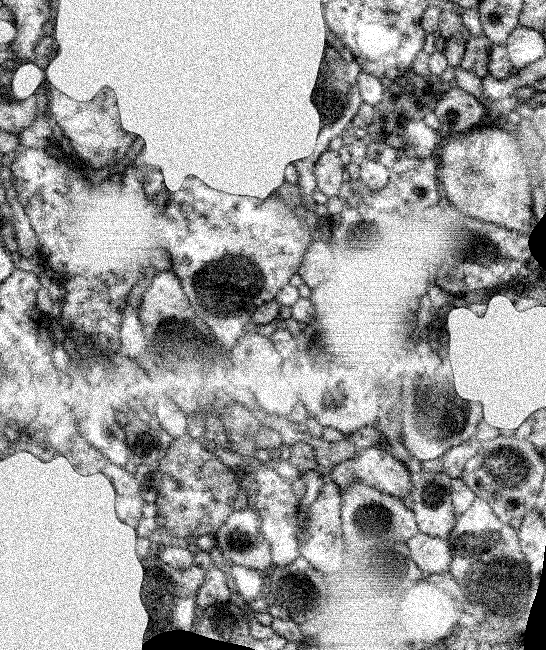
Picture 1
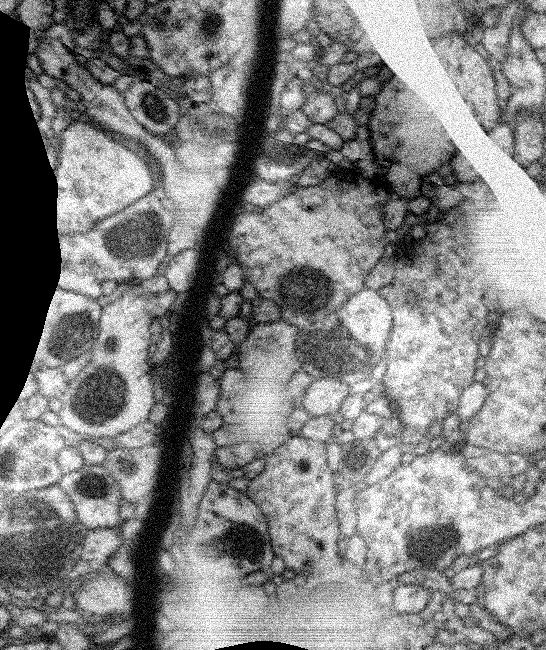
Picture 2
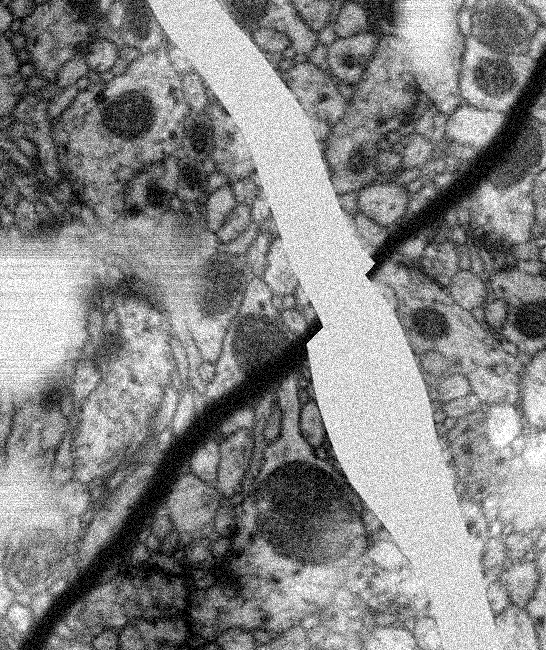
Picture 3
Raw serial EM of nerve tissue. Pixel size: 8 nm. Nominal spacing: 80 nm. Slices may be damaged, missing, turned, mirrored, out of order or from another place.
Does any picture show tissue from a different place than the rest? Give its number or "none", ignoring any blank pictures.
none

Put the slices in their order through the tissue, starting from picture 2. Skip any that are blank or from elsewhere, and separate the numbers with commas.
2, 1, 3

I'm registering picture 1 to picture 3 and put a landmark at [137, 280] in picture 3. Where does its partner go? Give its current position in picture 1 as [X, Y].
[98, 347]

